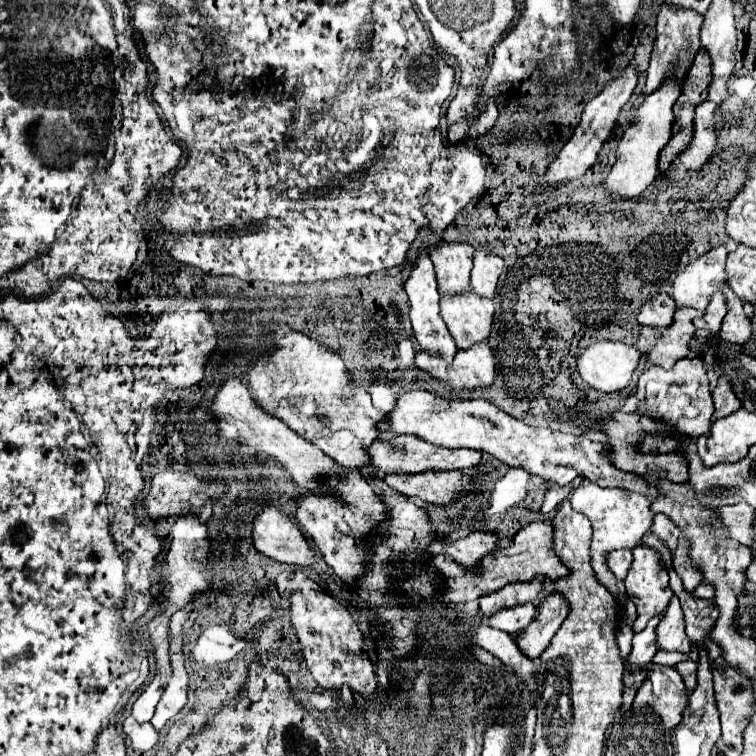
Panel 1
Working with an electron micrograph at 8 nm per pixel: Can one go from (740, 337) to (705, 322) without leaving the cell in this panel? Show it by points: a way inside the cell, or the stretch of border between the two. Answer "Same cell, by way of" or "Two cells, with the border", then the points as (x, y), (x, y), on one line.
Two cells, with the border (719, 336), (724, 317), (728, 314), (728, 311), (730, 310), (726, 294), (722, 290)

